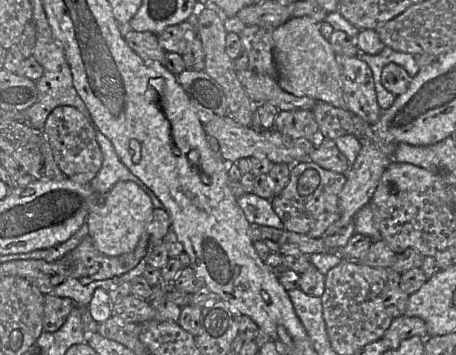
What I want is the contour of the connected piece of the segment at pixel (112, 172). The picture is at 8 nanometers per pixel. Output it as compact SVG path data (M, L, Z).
M96 129L96 139L102 151L103 162L98 174L90 182L94 192L98 196L104 196L116 183L132 181L150 197L154 208L164 209L164 205L154 192L122 163L111 141L98 129Z

